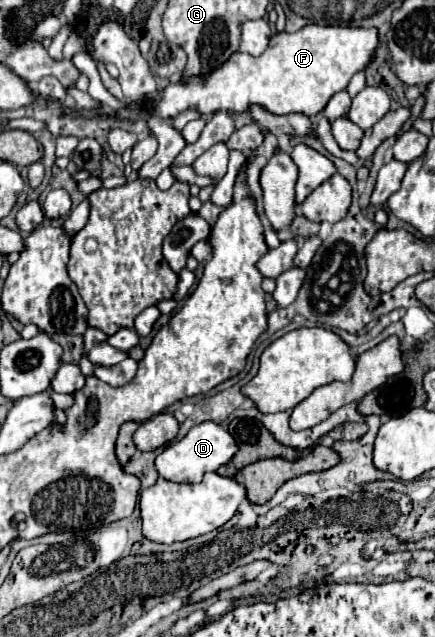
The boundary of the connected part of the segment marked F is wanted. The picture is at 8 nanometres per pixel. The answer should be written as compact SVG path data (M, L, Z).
M308 24L294 34L276 34L266 52L258 58L236 52L208 76L194 76L186 84L182 80L168 84L160 94L160 100L152 104L152 110L160 118L174 118L192 106L196 106L200 114L212 114L218 110L230 110L230 114L236 114L248 110L252 104L260 104L272 114L300 112L316 116L324 110L332 94L346 90L350 78L372 64L376 48L376 28Z

